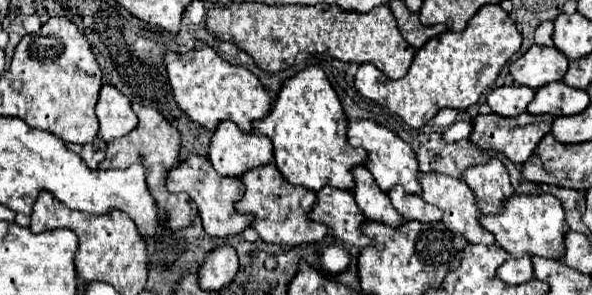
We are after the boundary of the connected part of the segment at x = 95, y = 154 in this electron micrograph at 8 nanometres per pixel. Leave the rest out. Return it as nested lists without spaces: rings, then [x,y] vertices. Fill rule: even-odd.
[[[96,138],[90,144],[68,144],[68,148],[74,150],[76,154],[80,154],[82,160],[88,164],[88,168],[98,168],[98,164],[106,156],[106,142],[100,138]]]

